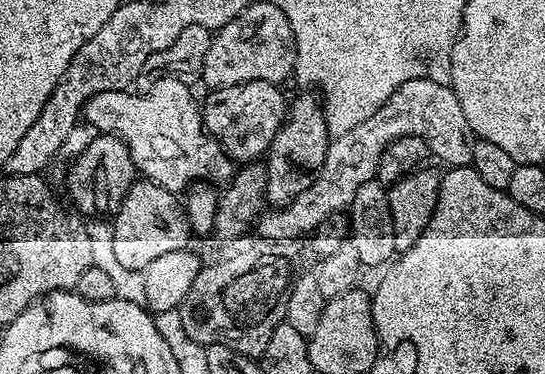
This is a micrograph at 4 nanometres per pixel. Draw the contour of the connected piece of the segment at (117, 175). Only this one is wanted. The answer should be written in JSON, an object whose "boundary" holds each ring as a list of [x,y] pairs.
{"boundary":[[[98,135],[94,143],[75,154],[73,161],[76,162],[68,169],[68,197],[73,201],[75,212],[92,219],[115,215],[138,173],[136,164],[130,159],[128,144],[119,137]]]}

